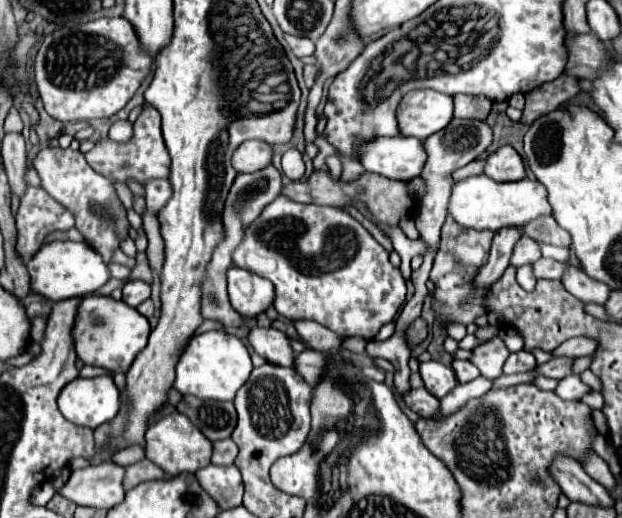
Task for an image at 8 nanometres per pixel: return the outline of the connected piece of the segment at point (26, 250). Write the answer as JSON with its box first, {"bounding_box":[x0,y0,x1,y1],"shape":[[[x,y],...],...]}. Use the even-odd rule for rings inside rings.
{"bounding_box":[16,186,74,256],"shape":[[[28,186],[18,208],[16,228],[18,228],[18,252],[22,256],[32,256],[48,232],[70,230],[74,226],[74,216],[62,204],[56,204],[44,188]]]}

